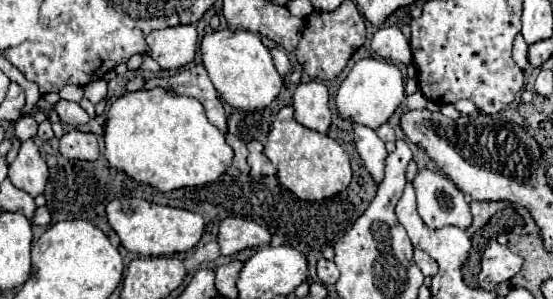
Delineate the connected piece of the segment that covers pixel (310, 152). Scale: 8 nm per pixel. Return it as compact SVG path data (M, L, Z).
M282 107L280 113L276 115L276 119L270 127L264 155L276 167L276 175L278 175L280 183L304 201L324 201L324 199L344 191L352 179L348 153L328 135L312 131L312 129L296 123L292 107Z

